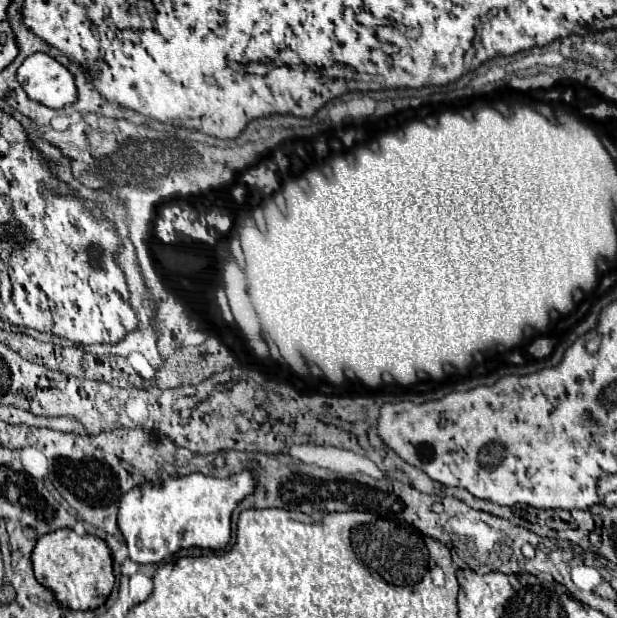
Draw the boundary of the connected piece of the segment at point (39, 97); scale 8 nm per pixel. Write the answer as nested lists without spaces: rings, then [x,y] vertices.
[[[34,53],[16,71],[16,79],[26,95],[50,109],[60,109],[76,101],[72,73],[46,53]]]

